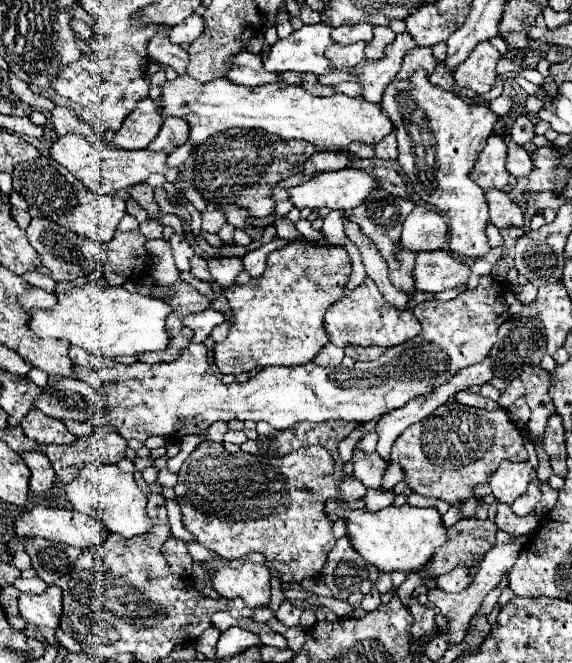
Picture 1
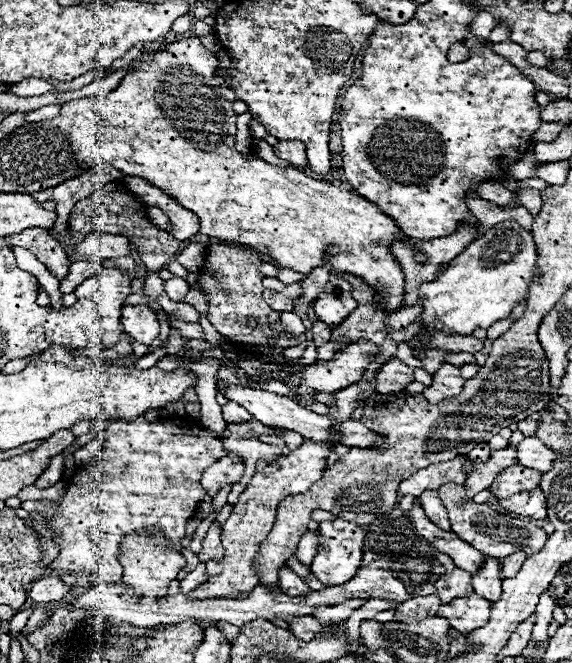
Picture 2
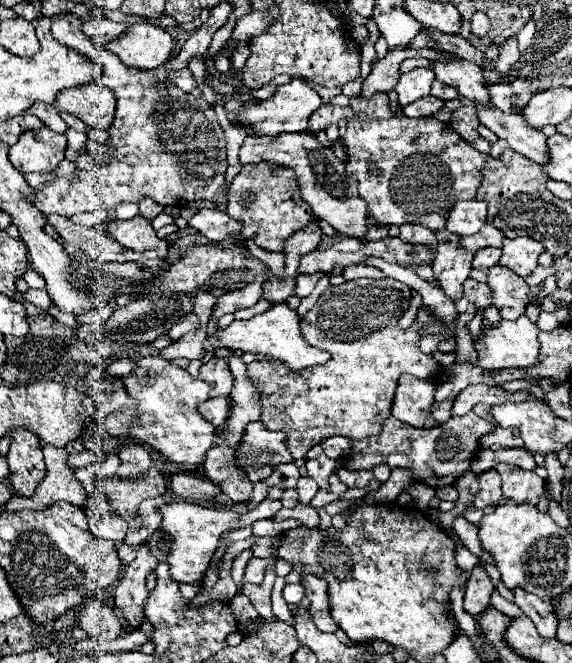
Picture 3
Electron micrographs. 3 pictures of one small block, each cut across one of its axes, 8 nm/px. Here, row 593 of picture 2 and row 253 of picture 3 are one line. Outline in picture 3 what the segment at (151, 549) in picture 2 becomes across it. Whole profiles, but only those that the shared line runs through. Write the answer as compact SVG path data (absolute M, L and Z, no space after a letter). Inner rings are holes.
M134 216L130 220L110 220L106 230L124 248L130 248L130 250L140 252L140 254L152 250L160 258L166 258L170 244L166 240L158 238L152 224L142 216Z

